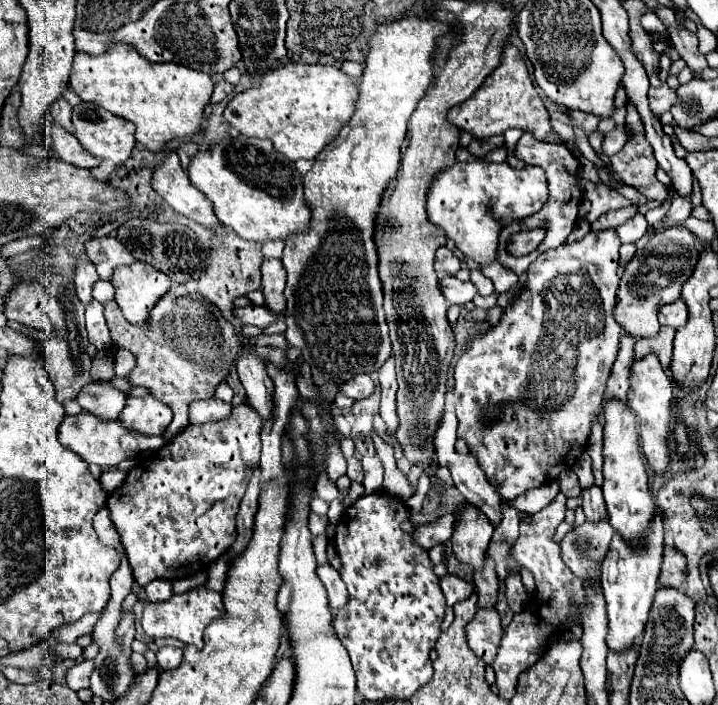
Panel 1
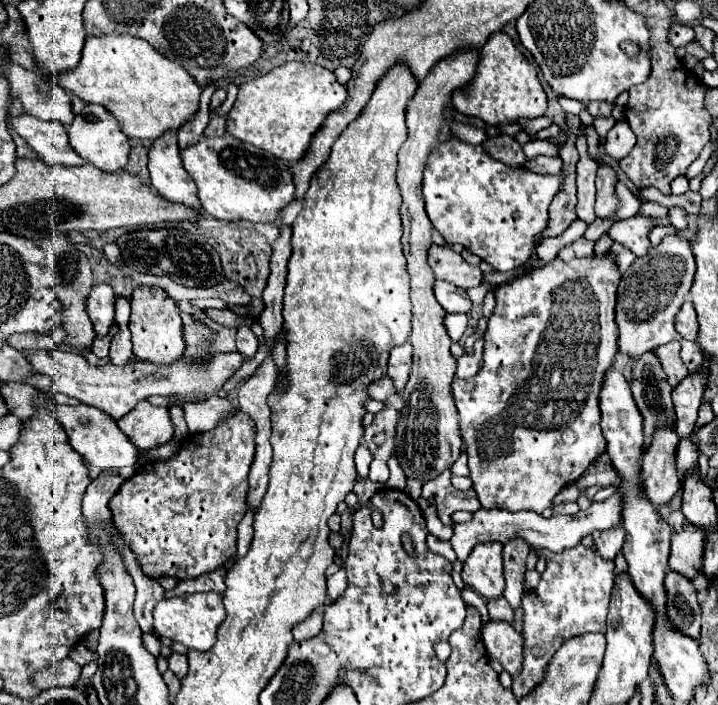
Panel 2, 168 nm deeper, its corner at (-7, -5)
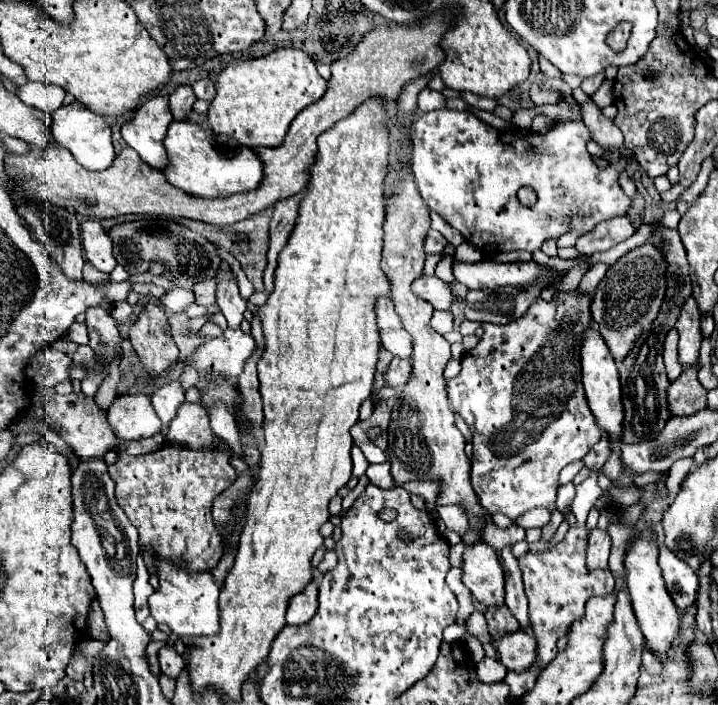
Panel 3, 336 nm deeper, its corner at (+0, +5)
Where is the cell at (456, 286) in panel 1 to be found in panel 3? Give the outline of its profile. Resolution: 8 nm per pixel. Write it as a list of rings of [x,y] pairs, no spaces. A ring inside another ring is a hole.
[[[427,274],[419,276],[413,282],[413,292],[419,298],[433,304],[435,310],[447,310],[455,300],[451,286],[447,282],[443,282],[443,280],[439,280],[435,274],[433,276],[427,276]]]

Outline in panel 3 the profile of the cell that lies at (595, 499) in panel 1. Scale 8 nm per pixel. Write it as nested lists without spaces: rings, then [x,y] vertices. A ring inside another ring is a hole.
[[[595,528],[589,534],[587,546],[587,566],[589,568],[607,568],[607,558],[611,552],[611,536],[607,530]]]

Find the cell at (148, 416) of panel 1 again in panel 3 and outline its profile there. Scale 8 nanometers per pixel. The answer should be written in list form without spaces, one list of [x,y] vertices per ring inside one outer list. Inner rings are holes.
[[[125,394],[113,400],[107,418],[121,440],[149,438],[161,432],[161,420],[145,394]]]

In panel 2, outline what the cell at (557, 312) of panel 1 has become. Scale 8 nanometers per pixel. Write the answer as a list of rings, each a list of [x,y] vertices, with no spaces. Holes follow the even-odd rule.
[[[610,254],[602,258],[584,258],[584,260],[572,260],[572,262],[562,262],[556,258],[550,264],[544,264],[540,268],[534,268],[532,272],[512,278],[510,282],[504,282],[494,288],[494,298],[496,298],[496,310],[492,318],[488,320],[488,330],[484,334],[484,364],[480,372],[474,378],[466,380],[454,380],[452,382],[452,396],[460,414],[460,430],[462,438],[466,442],[468,450],[468,468],[470,468],[470,478],[474,482],[474,490],[478,494],[478,500],[482,508],[504,508],[510,512],[518,510],[532,510],[536,514],[542,514],[546,508],[552,506],[554,496],[570,482],[578,480],[582,472],[606,452],[606,440],[600,430],[600,408],[598,408],[598,392],[602,384],[604,370],[608,370],[614,364],[614,356],[618,352],[616,340],[616,322],[614,322],[614,306],[616,306],[616,288],[620,284],[620,272]]]

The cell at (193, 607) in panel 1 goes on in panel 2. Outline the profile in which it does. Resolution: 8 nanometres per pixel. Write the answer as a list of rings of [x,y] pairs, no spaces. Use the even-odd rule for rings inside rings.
[[[196,592],[188,596],[174,596],[160,600],[154,608],[154,630],[162,638],[172,638],[186,648],[210,650],[216,644],[216,630],[224,622],[226,612],[222,606],[222,596],[218,592]]]

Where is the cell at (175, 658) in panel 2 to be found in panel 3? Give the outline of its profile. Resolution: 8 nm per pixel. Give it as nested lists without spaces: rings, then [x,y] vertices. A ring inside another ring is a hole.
[[[165,644],[159,650],[159,664],[161,664],[161,672],[171,676],[171,678],[177,678],[181,674],[181,670],[185,668],[183,656],[173,646],[169,646],[169,644]]]

